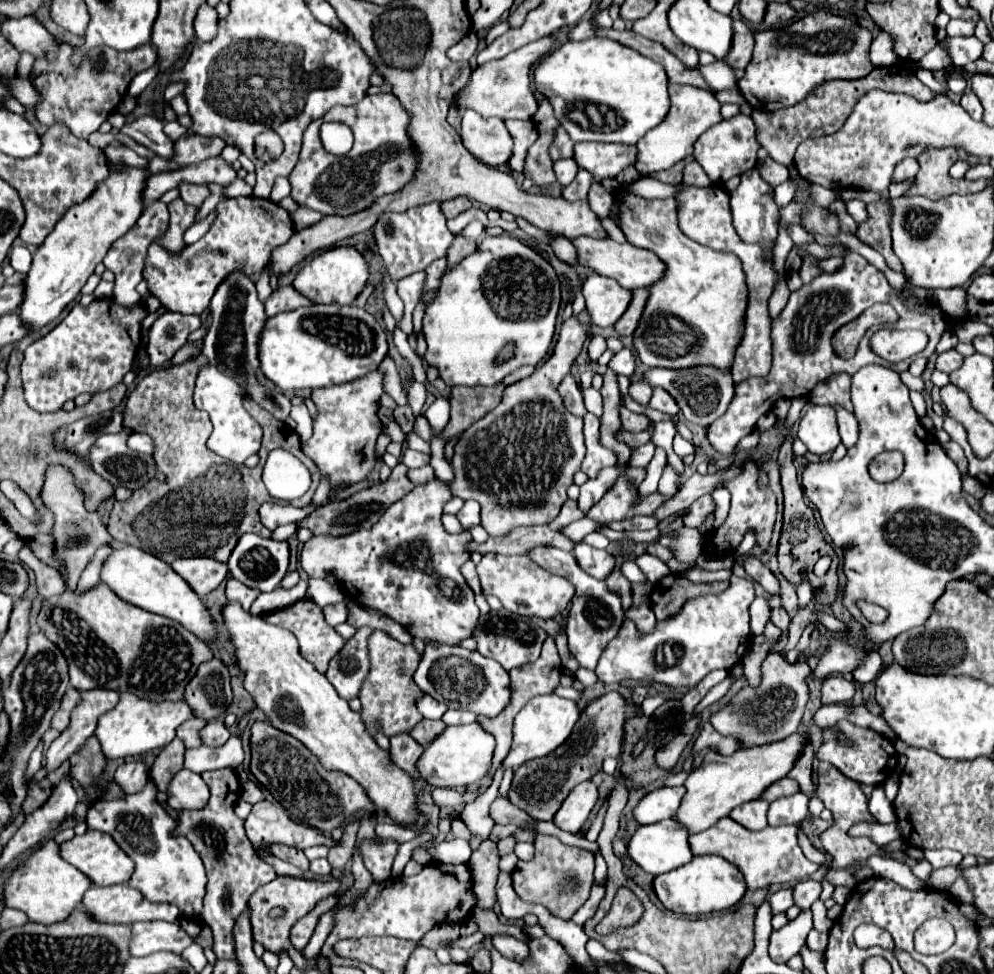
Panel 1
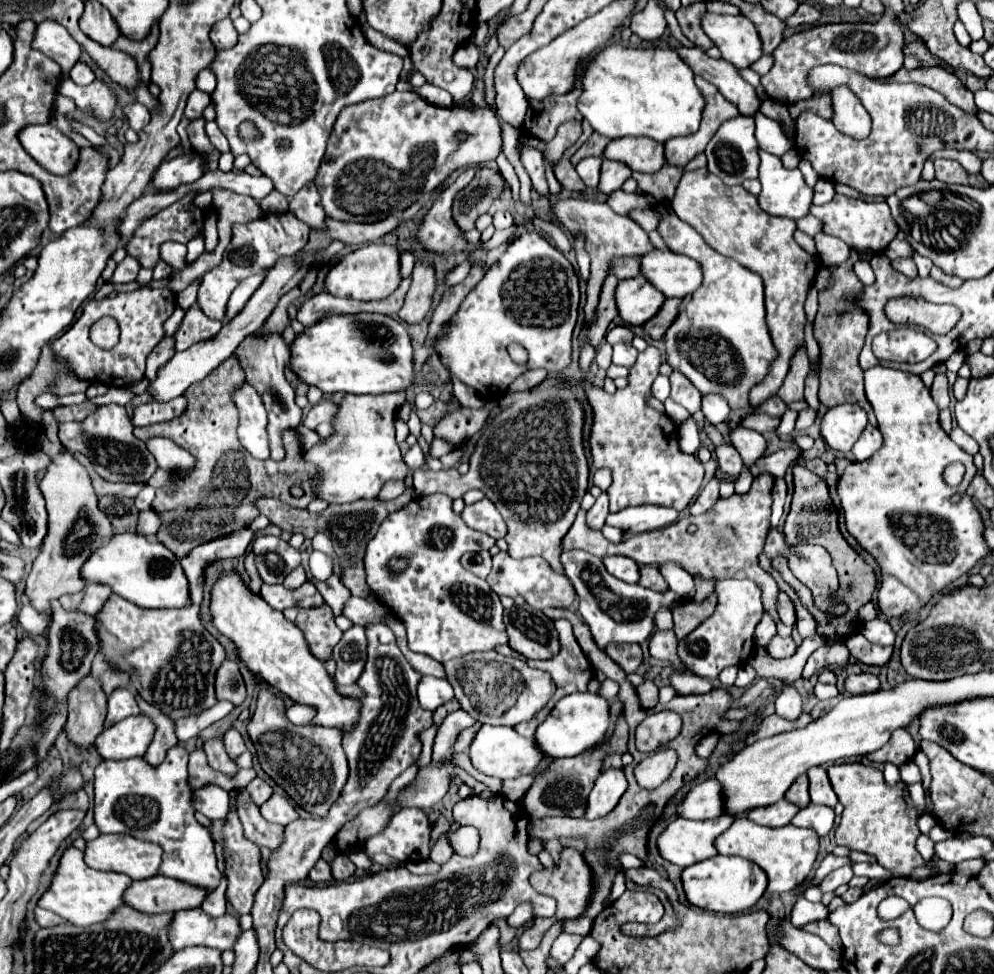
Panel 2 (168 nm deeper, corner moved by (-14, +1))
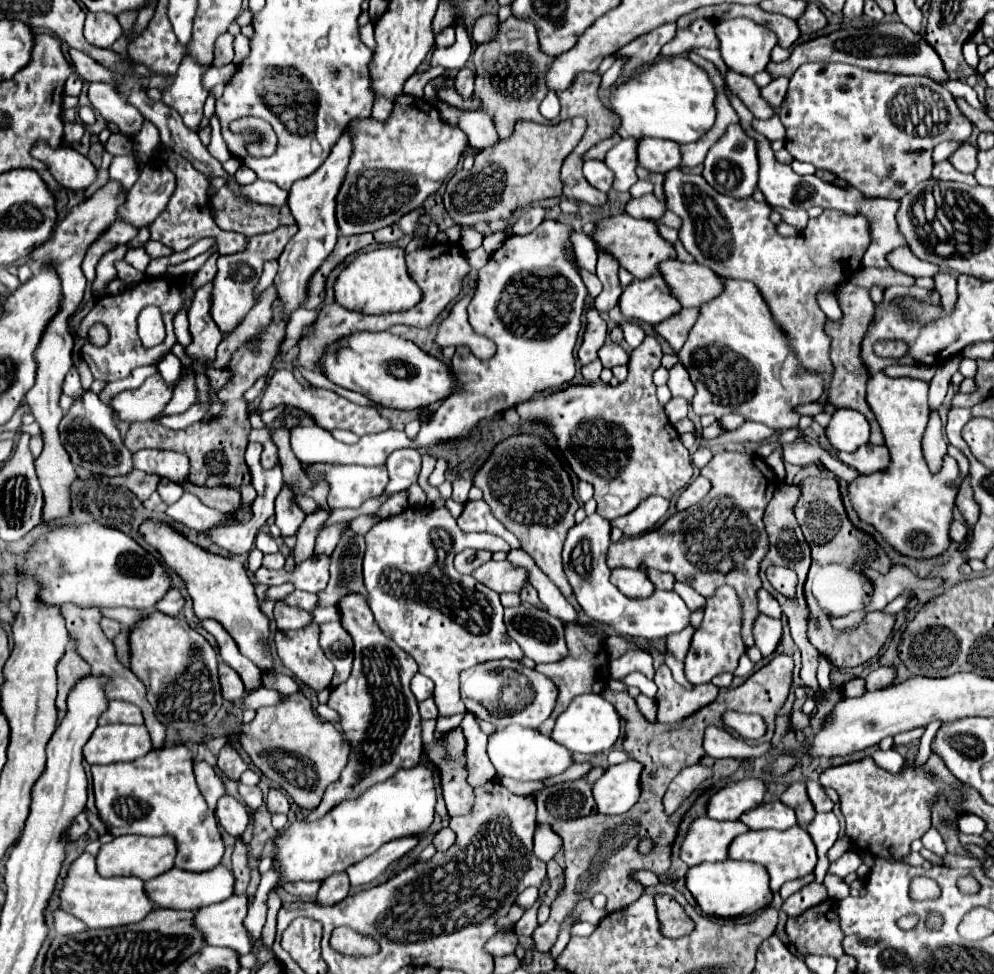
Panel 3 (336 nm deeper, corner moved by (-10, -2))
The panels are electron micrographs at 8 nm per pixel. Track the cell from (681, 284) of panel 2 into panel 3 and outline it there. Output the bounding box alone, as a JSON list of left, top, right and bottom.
[660,260,724,308]

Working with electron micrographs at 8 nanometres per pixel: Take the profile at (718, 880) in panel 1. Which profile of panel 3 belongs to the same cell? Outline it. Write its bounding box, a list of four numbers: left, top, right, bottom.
[686,860,772,918]

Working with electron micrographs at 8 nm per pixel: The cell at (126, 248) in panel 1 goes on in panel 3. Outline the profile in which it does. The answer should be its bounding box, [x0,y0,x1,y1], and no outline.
[150,154,248,256]

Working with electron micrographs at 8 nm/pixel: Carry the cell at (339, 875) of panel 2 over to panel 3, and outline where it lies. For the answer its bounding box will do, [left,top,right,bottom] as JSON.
[316,874,350,906]

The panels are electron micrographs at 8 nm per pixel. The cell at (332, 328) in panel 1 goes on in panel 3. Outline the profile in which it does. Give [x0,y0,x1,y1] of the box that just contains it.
[322,332,454,410]

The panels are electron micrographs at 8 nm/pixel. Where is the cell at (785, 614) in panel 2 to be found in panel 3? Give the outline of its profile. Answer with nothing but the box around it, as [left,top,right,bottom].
[758,588,782,616]

